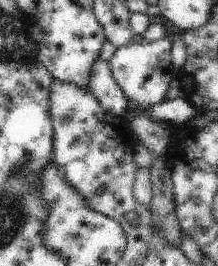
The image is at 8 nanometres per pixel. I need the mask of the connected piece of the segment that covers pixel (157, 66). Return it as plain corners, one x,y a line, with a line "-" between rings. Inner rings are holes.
164,37
163,39
152,41
151,43
134,43
117,47
116,52
109,60
114,80
124,91
127,101
132,106
150,109
155,104
164,100
169,89
169,82
178,76
178,70
173,67
170,59
174,37

